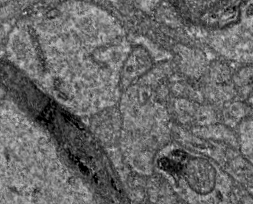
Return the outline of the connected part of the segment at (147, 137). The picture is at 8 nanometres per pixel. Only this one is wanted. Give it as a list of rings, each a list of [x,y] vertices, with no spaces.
[[[172,61],[154,64],[149,71],[123,90],[117,105],[122,117],[122,127],[117,145],[131,172],[145,178],[155,174],[153,159],[156,152],[172,141],[171,124],[173,118],[167,103],[157,99],[156,90],[160,83],[167,80],[175,71],[175,64]]]

